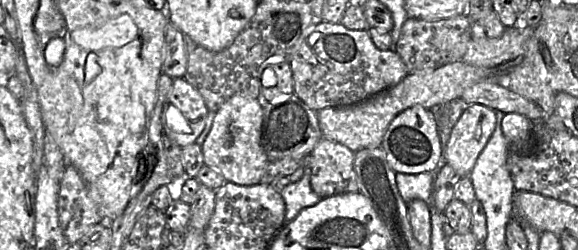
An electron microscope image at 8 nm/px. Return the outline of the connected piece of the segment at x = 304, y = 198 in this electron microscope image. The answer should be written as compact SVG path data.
M306 166L302 178L283 189L281 195L285 203L286 223L295 219L303 209L316 205L322 199L312 190L310 178L311 171Z

